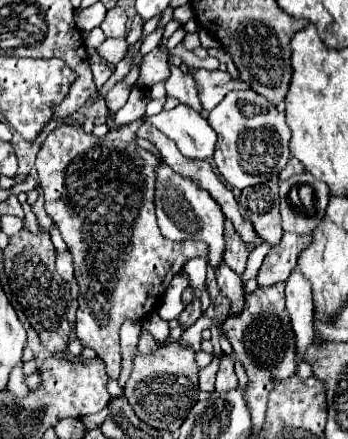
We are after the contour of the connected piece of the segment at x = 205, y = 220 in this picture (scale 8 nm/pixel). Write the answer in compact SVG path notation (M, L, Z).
M166 163L154 167L156 173L156 219L162 235L170 241L204 241L208 243L208 261L216 267L222 261L222 247L224 247L224 215L220 205L206 195L202 187L198 187L192 179L174 173Z

